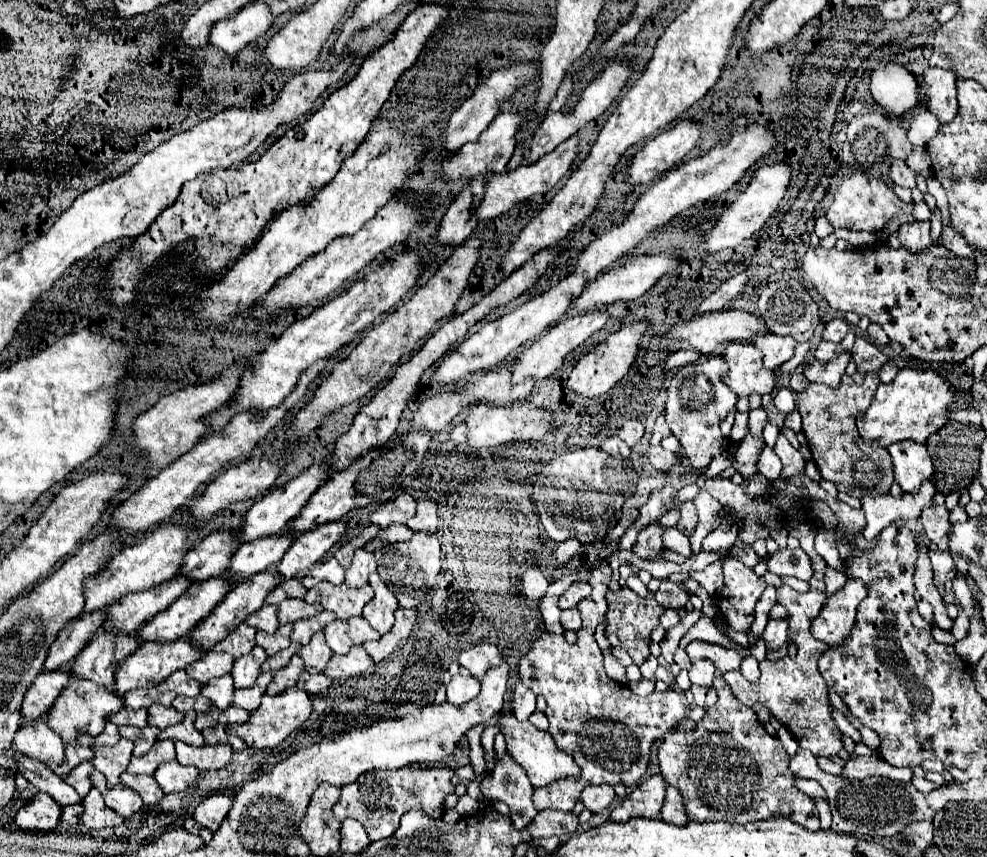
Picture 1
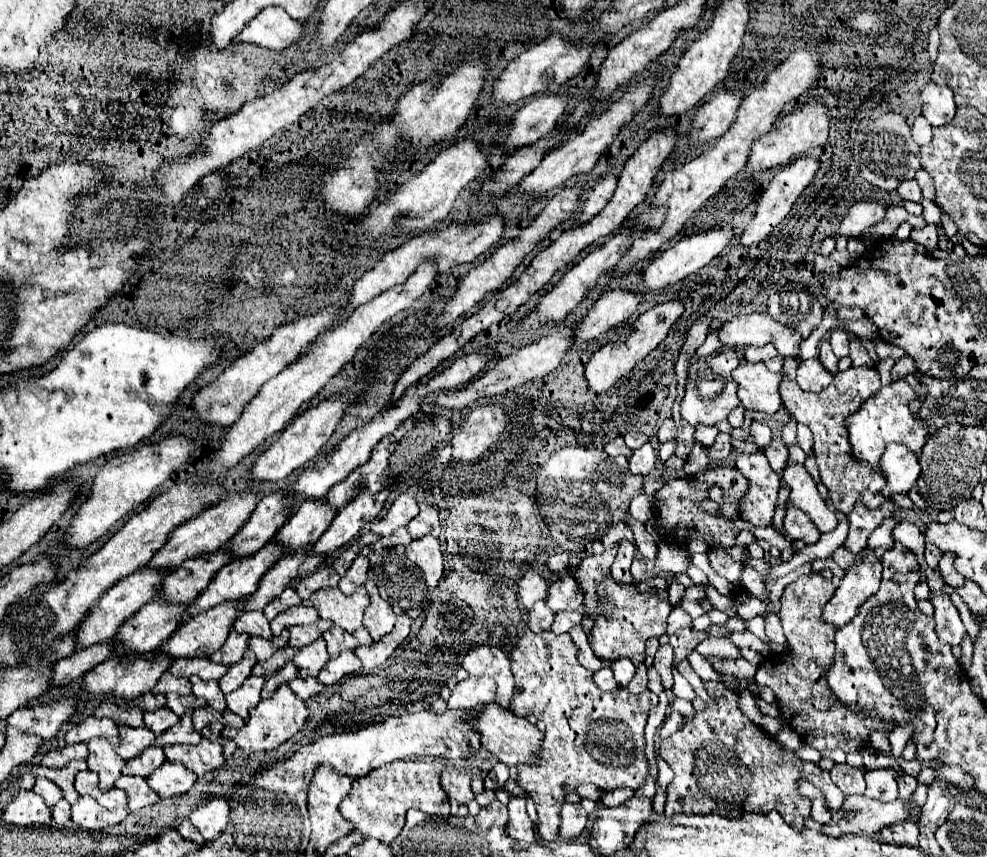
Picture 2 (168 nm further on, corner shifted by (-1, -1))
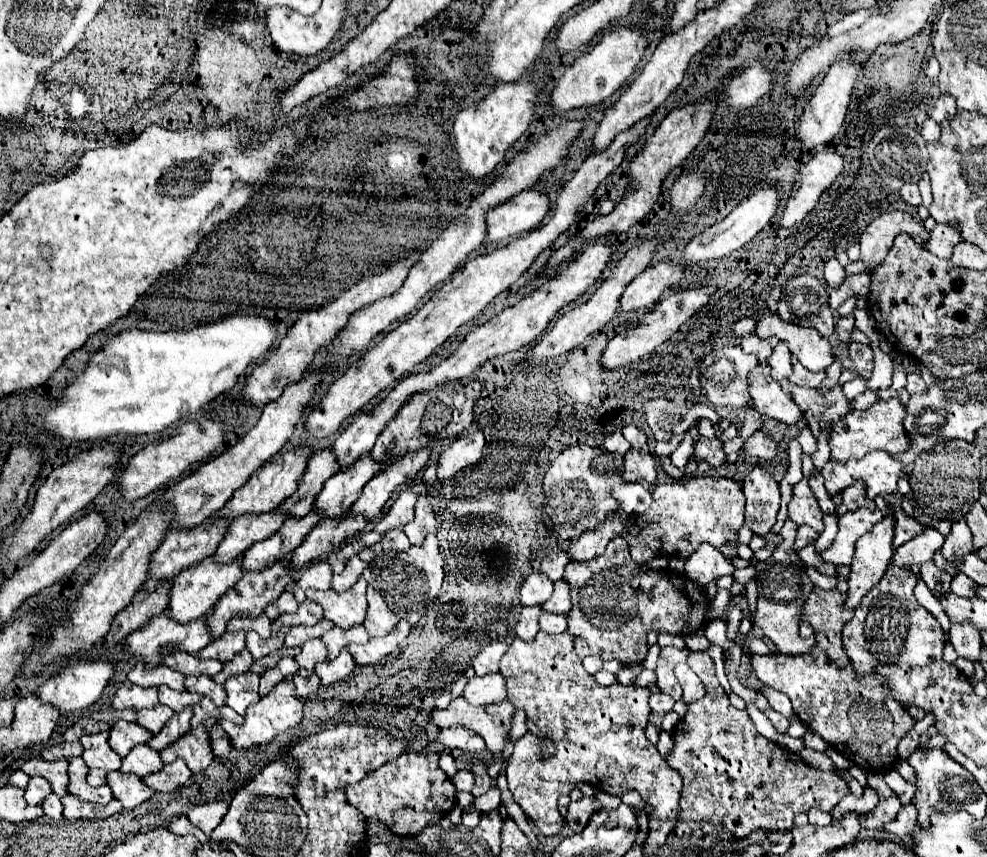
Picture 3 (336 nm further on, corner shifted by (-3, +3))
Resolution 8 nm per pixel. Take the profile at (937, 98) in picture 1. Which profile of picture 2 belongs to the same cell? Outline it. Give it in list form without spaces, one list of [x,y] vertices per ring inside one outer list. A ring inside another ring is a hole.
[[[933,81],[925,85],[923,93],[923,117],[933,125],[947,125],[955,117],[955,101],[953,91],[949,87],[939,87]]]

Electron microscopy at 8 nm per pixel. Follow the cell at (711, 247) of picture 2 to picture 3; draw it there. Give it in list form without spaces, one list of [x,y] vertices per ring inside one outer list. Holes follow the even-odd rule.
[[[775,187],[761,189],[759,193],[743,199],[721,223],[715,223],[711,227],[707,227],[703,233],[699,233],[697,237],[693,237],[685,245],[685,249],[683,249],[683,261],[687,265],[705,263],[705,261],[719,259],[719,257],[725,257],[725,255],[741,249],[745,243],[749,243],[771,221],[771,217],[775,215],[775,207],[777,205],[779,205],[779,193],[777,193]]]

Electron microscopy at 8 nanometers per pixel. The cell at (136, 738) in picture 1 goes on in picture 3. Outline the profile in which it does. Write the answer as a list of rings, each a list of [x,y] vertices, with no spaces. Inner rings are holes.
[[[115,721],[115,725],[111,727],[111,737],[109,737],[109,745],[111,749],[115,749],[121,757],[125,757],[133,747],[147,743],[153,737],[153,733],[145,727],[141,727],[139,723],[129,723],[129,721]]]

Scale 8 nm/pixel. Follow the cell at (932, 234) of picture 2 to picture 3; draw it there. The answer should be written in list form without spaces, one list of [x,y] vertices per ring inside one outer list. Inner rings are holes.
[[[935,225],[935,229],[931,231],[929,239],[925,241],[927,251],[931,251],[937,257],[951,257],[955,243],[961,241],[961,235],[957,235],[957,229],[949,227],[949,225]]]

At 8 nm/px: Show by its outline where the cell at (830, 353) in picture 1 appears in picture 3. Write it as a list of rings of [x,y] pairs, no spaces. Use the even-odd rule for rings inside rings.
[[[847,315],[847,317],[839,317],[837,323],[835,323],[835,333],[839,337],[839,341],[843,343],[849,343],[849,337],[851,337],[851,329],[855,325],[855,319],[853,315]]]

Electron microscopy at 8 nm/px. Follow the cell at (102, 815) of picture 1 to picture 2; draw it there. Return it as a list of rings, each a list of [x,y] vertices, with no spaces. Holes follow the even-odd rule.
[[[87,795],[79,797],[79,801],[71,809],[73,809],[71,819],[75,817],[77,823],[83,825],[85,829],[103,829],[103,827],[109,827],[109,825],[117,825],[127,817],[127,809],[109,811]]]

